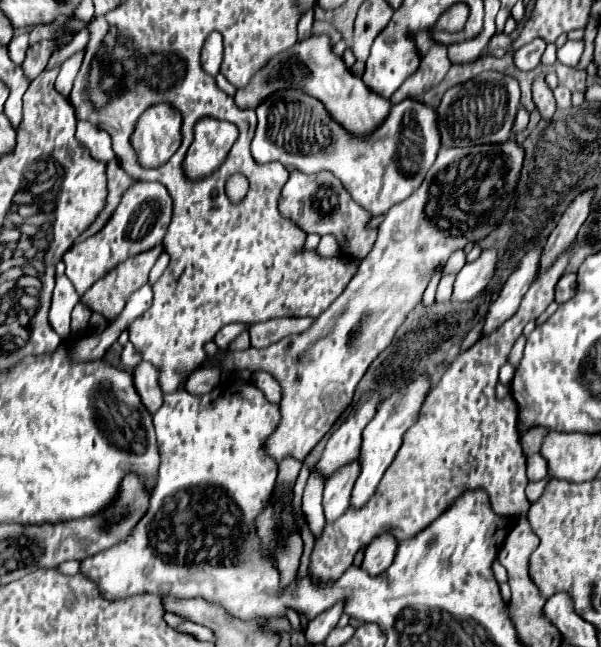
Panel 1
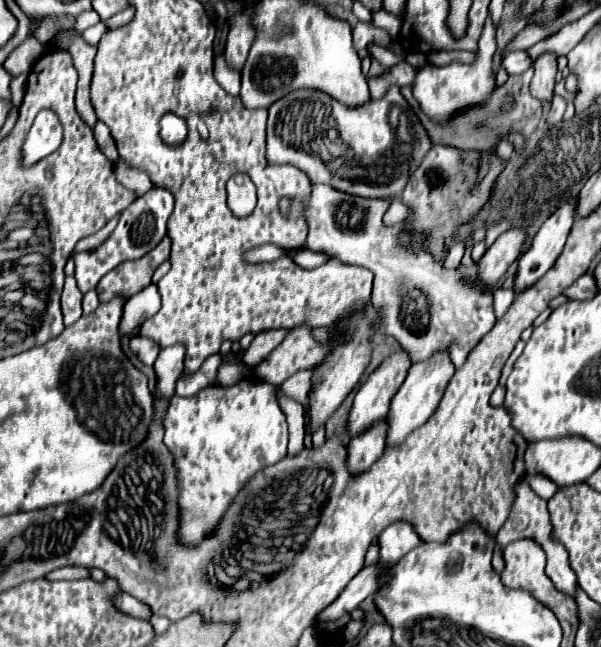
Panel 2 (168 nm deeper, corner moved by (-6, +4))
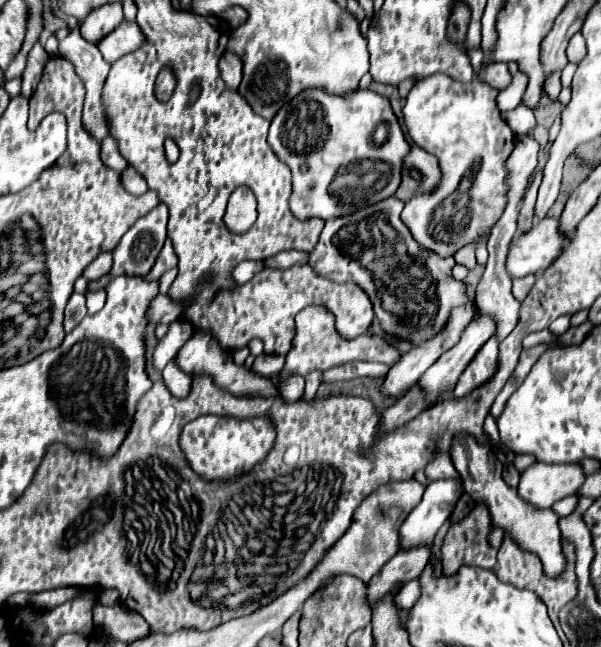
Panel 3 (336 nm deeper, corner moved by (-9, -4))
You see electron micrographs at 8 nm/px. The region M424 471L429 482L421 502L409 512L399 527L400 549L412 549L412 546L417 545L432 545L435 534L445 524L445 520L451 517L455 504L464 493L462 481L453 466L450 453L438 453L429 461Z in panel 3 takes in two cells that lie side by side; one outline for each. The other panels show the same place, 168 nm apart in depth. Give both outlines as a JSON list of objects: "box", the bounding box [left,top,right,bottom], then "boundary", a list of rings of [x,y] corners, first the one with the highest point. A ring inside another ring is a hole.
[{"box":[424,453,460,481],"boundary":[[[438,453],[435,458],[429,461],[424,468],[425,476],[428,481],[442,480],[442,479],[460,479],[455,466],[450,458],[450,453]]]},{"box":[399,479,463,549],"boundary":[[[460,479],[429,481],[421,502],[409,512],[399,527],[400,549],[432,545],[435,534],[451,517],[463,493]]]}]

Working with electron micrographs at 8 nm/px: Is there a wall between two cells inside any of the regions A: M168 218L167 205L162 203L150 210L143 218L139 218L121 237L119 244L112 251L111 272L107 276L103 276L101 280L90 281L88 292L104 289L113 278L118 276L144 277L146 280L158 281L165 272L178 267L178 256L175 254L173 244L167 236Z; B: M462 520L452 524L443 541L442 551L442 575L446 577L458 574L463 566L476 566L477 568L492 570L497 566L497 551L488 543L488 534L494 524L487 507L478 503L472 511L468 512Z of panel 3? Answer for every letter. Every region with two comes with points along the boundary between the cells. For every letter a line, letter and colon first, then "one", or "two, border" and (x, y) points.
A: two, border (167, 239), (164, 241), (154, 264), (144, 277)
B: one

